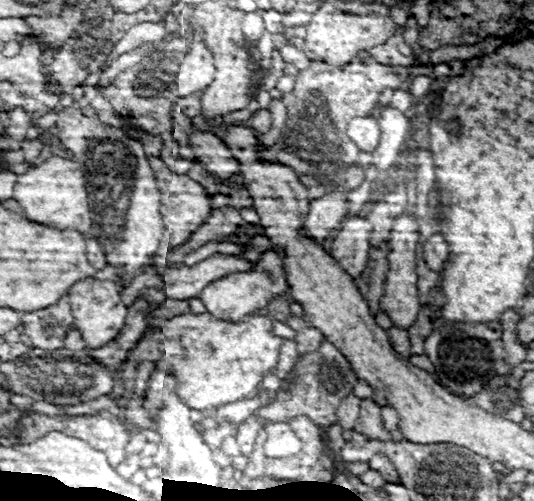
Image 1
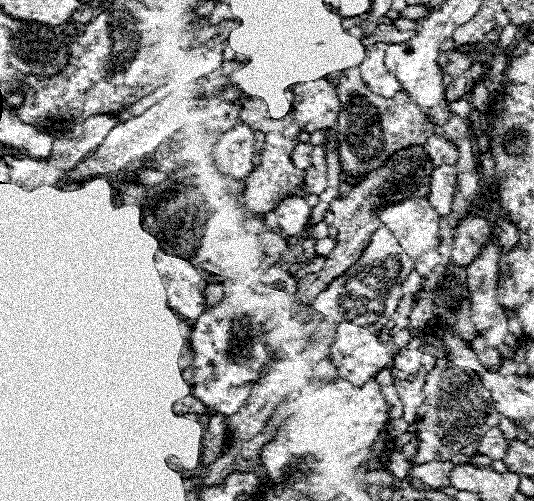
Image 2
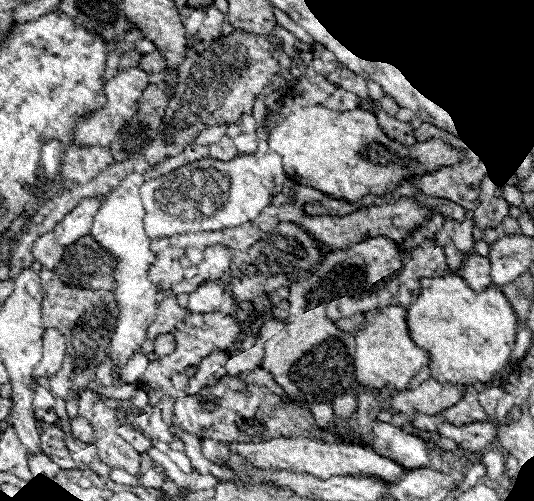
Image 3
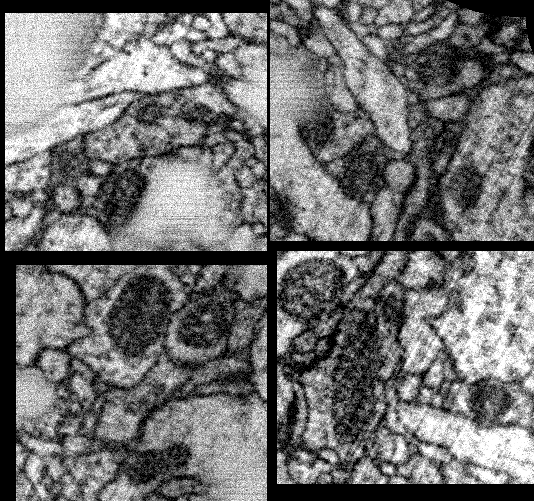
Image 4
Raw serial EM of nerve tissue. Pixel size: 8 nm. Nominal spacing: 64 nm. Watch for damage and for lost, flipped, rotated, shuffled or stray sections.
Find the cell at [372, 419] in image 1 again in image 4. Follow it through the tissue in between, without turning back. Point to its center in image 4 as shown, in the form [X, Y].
[424, 475]

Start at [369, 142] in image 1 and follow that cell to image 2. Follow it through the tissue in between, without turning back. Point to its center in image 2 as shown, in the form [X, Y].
[442, 152]

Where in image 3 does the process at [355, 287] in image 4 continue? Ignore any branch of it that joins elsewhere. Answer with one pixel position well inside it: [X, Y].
[118, 227]

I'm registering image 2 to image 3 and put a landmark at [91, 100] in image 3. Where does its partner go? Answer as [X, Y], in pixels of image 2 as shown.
[509, 297]

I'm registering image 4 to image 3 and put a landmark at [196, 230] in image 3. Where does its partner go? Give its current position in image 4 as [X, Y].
[288, 261]

